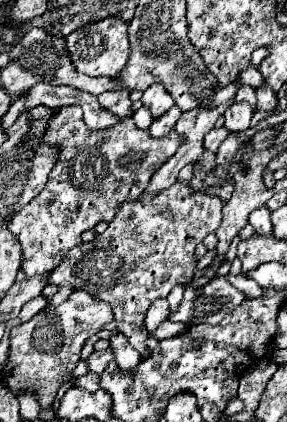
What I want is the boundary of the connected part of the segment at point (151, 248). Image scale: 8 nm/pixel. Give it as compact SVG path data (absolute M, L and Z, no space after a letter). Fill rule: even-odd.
M177 180L171 188L165 188L165 192L161 190L159 194L147 194L133 202L121 202L117 206L115 218L109 222L109 228L103 234L99 234L95 240L67 252L61 264L49 270L47 282L57 288L69 286L75 290L77 288L85 290L91 296L111 304L119 332L123 332L129 344L141 354L143 360L147 360L151 350L145 346L145 340L149 338L143 324L145 312L153 300L165 298L175 284L185 286L191 282L195 272L195 258L193 258L195 246L209 232L215 232L219 228L223 204L225 202L217 194L209 194L207 190L193 190L189 184L183 184L181 180Z

